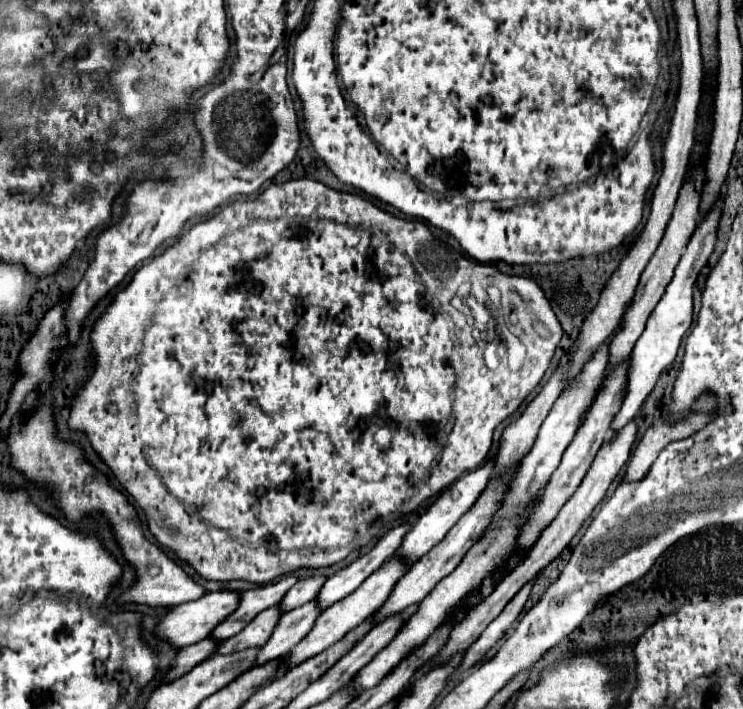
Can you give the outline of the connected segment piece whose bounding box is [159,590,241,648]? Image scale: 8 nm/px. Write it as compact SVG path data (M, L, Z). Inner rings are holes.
M209 592L205 596L201 596L199 600L191 600L187 604L179 604L175 606L159 624L159 632L163 640L169 640L175 648L183 648L195 642L205 640L207 636L211 636L211 630L215 630L215 626L219 626L219 622L227 620L227 614L235 612L235 606L239 606L239 594L241 592Z

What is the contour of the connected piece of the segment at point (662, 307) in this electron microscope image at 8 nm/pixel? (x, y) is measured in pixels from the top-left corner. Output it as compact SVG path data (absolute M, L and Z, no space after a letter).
M725 188L719 196L719 202L711 208L711 214L707 214L707 218L701 218L701 222L697 224L689 244L687 244L687 250L685 254L681 256L681 262L677 264L675 268L675 276L673 280L669 282L663 298L659 300L659 304L655 306L655 310L651 312L649 320L647 320L647 326L645 326L645 332L639 336L635 348L633 348L633 354L631 354L631 366L629 366L629 376L627 376L627 388L625 388L625 402L619 410L619 414L615 416L611 428L613 430L619 430L621 426L625 426L637 412L639 408L643 406L645 398L649 396L649 392L653 390L659 374L675 360L677 356L677 350L679 350L679 344L681 344L681 338L683 334L689 330L691 322L693 322L693 286L697 282L697 276L699 272L703 270L703 266L707 264L709 256L713 254L715 250L715 242L717 242L717 228L719 228L719 220L721 220L721 214L723 214L723 200L725 200Z

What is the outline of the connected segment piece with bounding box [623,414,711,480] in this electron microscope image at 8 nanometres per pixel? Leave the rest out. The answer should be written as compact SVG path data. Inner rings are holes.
M691 414L687 418L687 422L679 422L677 426L669 426L665 420L653 422L653 426L643 434L641 442L637 444L623 480L641 480L647 474L647 470L651 468L651 464L657 460L659 452L669 442L691 436L693 430L703 428L709 420L711 420L711 414Z

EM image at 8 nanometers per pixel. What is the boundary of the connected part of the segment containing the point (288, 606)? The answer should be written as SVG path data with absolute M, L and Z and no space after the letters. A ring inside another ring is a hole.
M309 576L309 578L303 578L299 580L287 594L285 598L281 600L281 608L283 612L287 610L293 610L293 608L299 608L303 606L305 602L311 602L315 598L315 590L319 590L319 586L323 586L323 578L327 576Z

